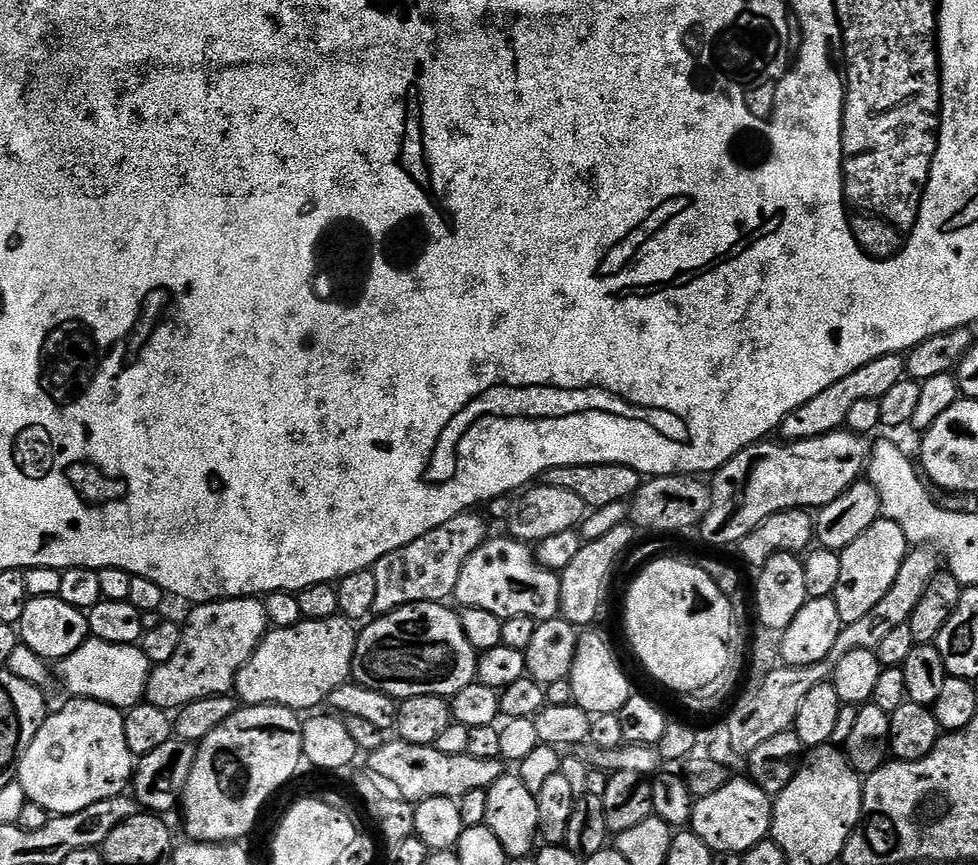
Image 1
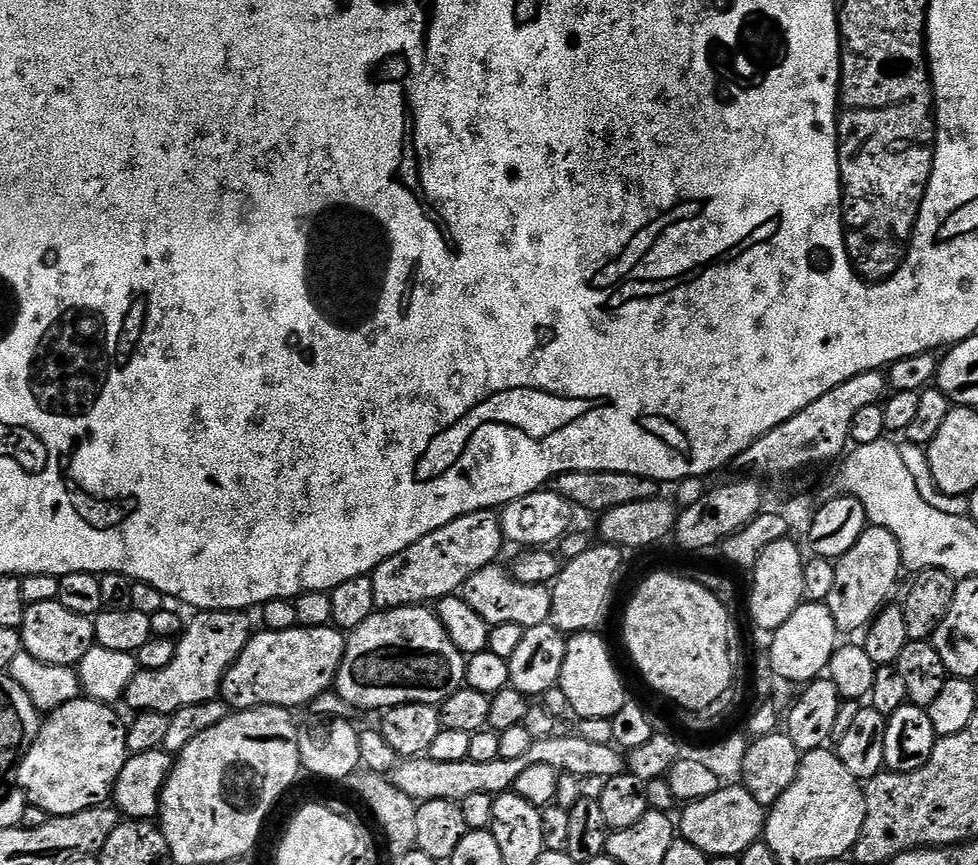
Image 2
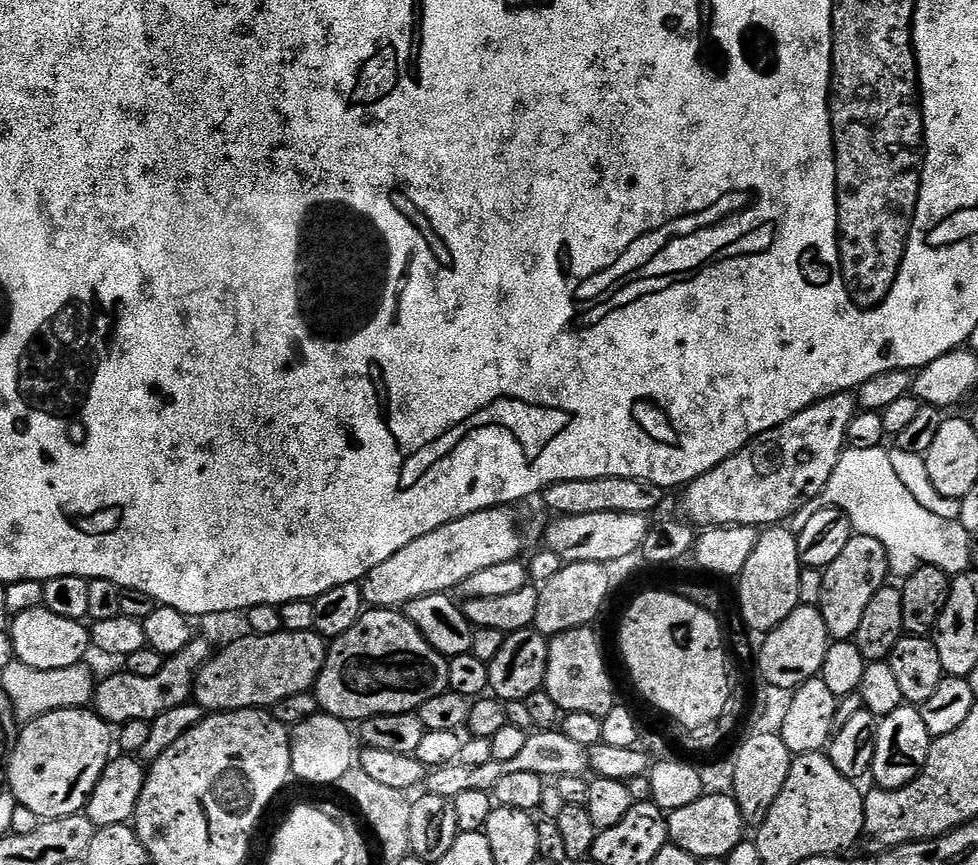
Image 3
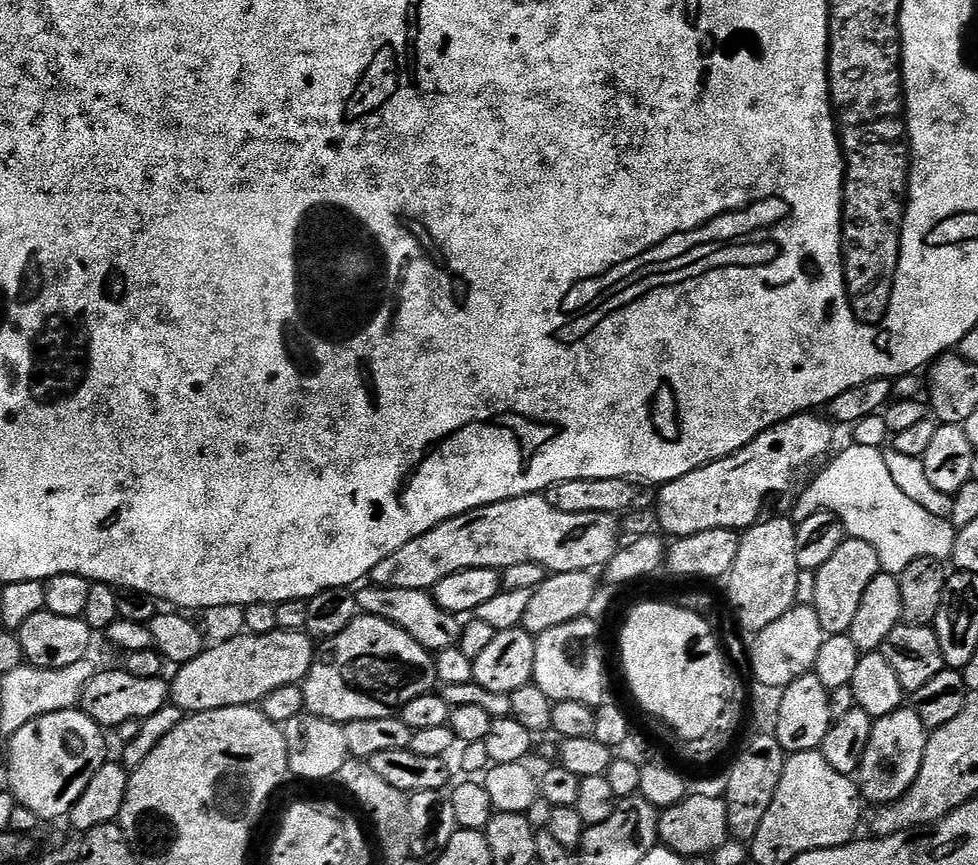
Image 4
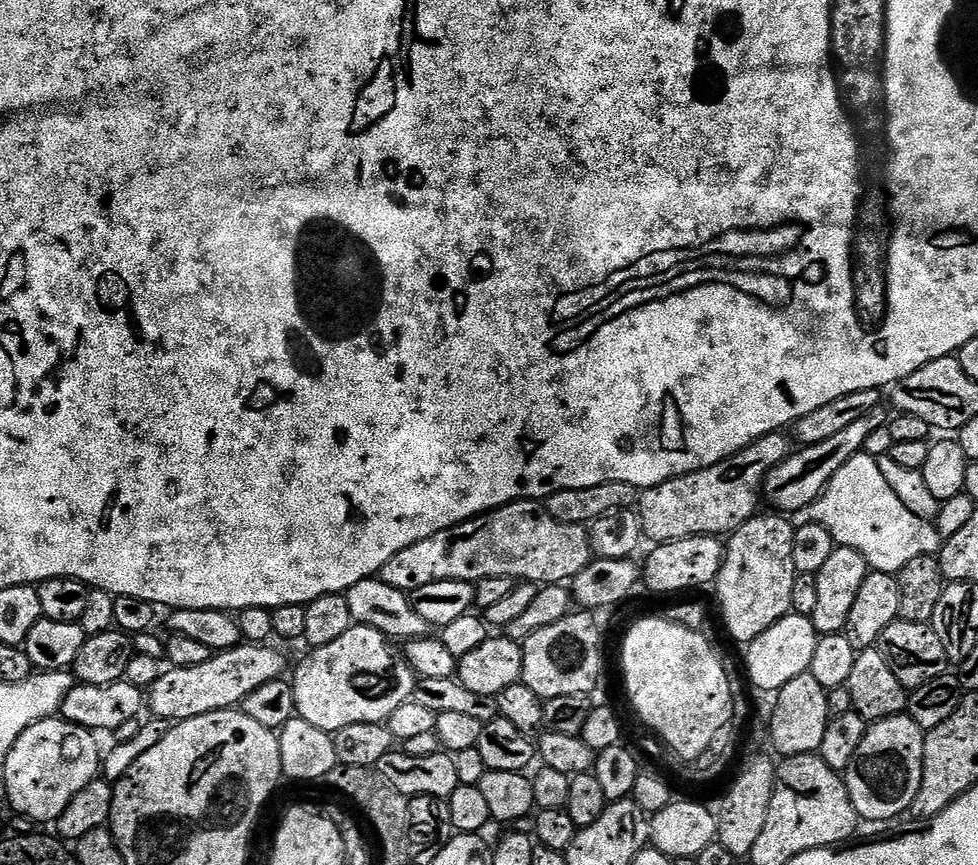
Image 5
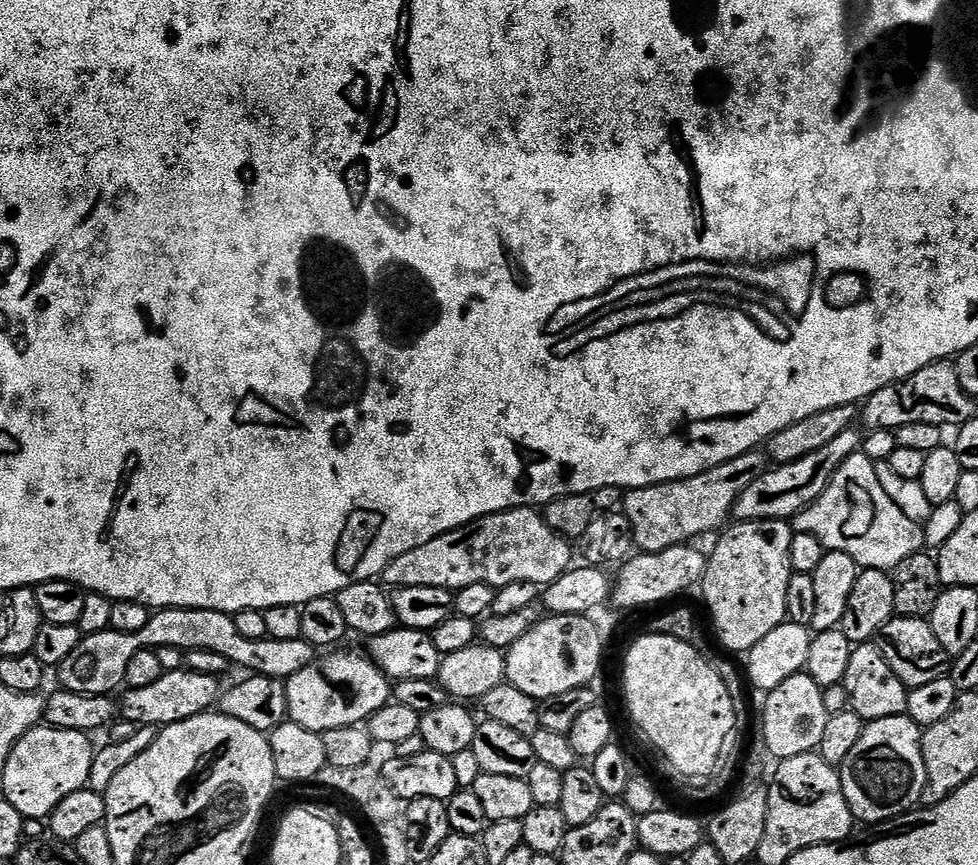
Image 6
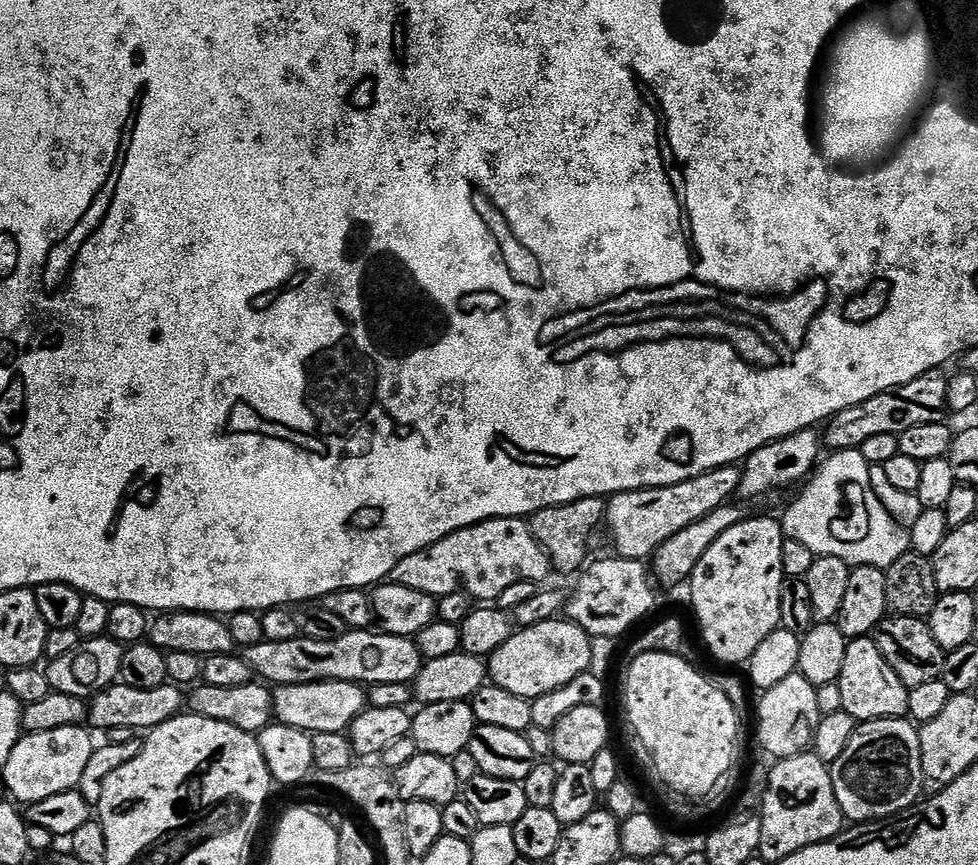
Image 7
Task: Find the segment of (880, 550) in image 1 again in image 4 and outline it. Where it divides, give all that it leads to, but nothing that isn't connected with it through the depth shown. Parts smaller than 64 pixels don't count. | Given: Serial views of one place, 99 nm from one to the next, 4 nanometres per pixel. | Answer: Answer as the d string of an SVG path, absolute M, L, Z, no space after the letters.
M846 538L838 551L826 563L816 569L814 582L814 602L811 607L818 614L818 622L822 622L825 637L846 636L850 626L854 626L854 618L858 618L858 610L862 606L862 598L874 582L874 578L882 571L878 550L870 546L870 542L862 542Z

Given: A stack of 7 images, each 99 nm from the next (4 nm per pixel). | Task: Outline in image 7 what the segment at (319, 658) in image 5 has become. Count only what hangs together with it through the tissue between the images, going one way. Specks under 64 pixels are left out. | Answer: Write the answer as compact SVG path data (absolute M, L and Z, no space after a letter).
M324 680L313 684L282 685L273 691L274 717L279 723L298 730L317 732L343 732L362 714L366 707L366 692L359 683Z

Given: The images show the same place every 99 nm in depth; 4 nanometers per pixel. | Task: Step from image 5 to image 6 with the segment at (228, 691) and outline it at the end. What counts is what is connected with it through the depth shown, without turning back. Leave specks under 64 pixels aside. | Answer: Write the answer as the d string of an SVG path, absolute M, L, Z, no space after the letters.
M191 670L165 672L158 682L141 688L128 688L124 701L118 704L118 712L123 719L137 726L163 726L194 718L209 711L219 701L222 691L221 681L210 674L198 674Z

